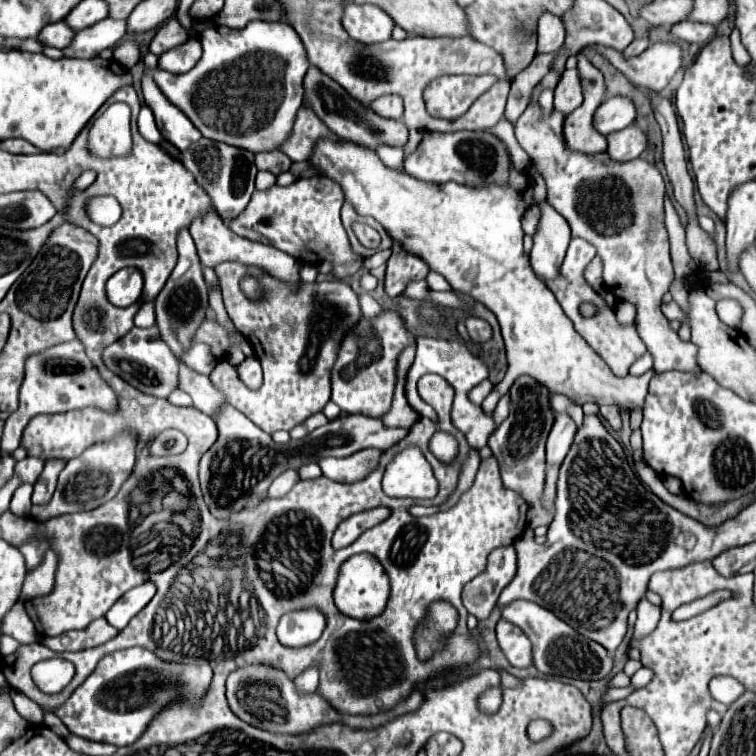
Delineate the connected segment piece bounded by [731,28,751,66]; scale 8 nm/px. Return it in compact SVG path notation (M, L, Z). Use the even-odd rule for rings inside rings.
M737 28L731 32L731 48L733 48L733 58L735 58L737 64L745 66L745 64L751 62L751 56L749 56L747 48L743 46L743 42L741 42L741 34L739 34Z

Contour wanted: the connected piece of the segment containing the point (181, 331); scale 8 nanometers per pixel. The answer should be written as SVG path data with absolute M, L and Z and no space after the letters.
M181 228L179 236L177 236L177 250L179 250L179 262L177 262L175 270L171 272L167 284L155 298L155 310L157 310L157 326L161 330L161 338L167 342L167 346L179 358L191 346L191 338L205 318L205 310L209 306L207 304L209 286L203 280L197 248L195 248L195 242L187 228Z

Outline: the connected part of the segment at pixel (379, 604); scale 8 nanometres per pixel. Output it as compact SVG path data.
M371 554L351 556L349 560L341 564L341 570L339 570L339 578L335 584L335 594L333 594L335 606L351 618L369 620L383 610L383 586L389 586L389 578L375 556Z

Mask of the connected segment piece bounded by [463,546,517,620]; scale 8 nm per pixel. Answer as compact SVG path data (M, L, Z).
M501 546L487 558L487 568L463 588L463 606L477 620L485 620L497 604L501 590L517 574L515 546Z

